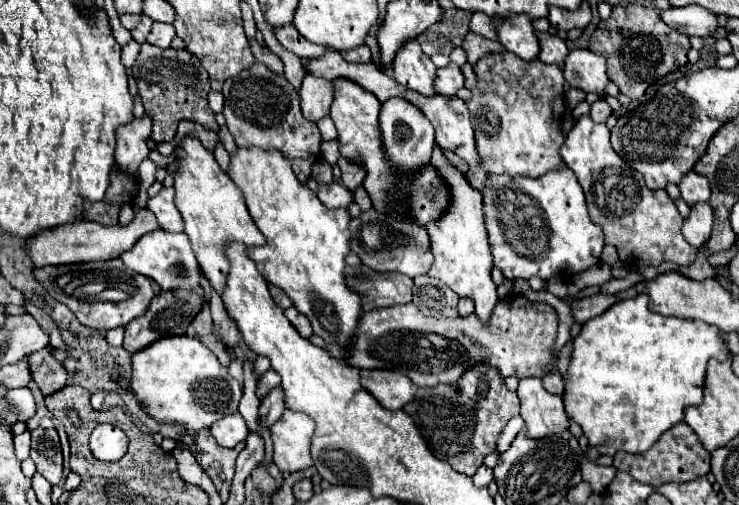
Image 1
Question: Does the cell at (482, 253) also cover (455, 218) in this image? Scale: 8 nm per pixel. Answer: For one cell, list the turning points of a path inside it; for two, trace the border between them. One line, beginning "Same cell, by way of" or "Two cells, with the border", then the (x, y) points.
Same cell, by way of (470, 233)

